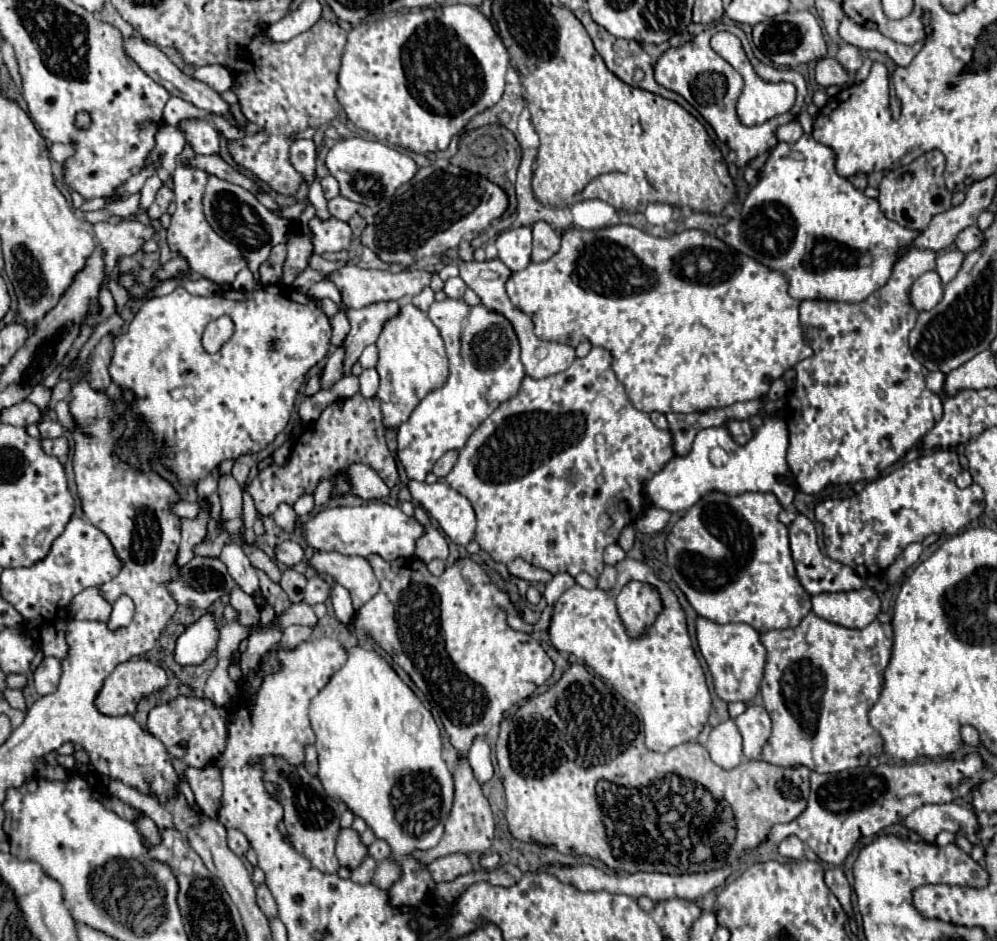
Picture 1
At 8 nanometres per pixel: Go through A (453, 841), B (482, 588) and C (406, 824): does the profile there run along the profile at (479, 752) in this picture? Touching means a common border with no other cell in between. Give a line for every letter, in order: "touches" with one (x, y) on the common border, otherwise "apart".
A: touches (472, 771)
B: touches (472, 742)
C: apart

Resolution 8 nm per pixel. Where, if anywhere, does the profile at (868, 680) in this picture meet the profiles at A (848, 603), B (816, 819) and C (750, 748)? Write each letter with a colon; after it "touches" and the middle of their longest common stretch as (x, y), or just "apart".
A: touches (841, 624)
B: touches (838, 771)
C: touches (771, 727)

